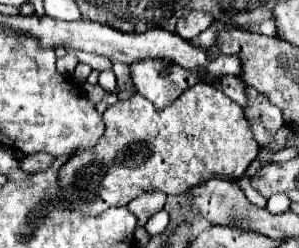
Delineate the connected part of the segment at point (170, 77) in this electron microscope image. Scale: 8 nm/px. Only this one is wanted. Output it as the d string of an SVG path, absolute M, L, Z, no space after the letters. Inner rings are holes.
M142 60L130 64L130 74L138 94L148 98L158 110L170 106L198 78L178 64L166 60Z

